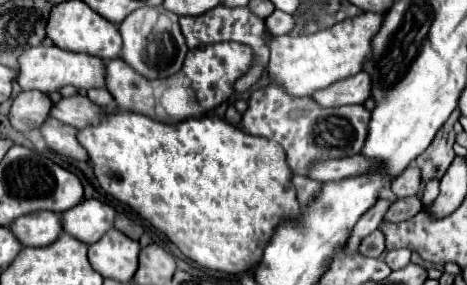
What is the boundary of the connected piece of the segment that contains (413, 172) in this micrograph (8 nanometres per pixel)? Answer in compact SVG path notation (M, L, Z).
M412 164L408 166L394 182L392 182L392 192L400 198L404 196L416 196L420 190L420 170Z

